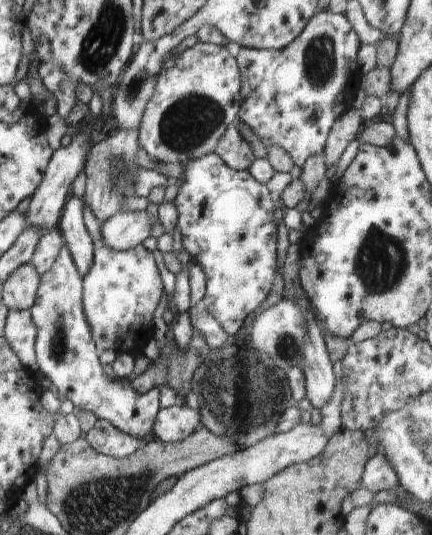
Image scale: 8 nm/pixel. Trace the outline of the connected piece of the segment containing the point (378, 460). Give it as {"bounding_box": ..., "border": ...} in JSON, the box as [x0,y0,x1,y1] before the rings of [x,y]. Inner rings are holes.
{"bounding_box":[360,453,398,492],"border":[[[376,453],[369,458],[364,467],[360,488],[366,488],[370,492],[390,491],[398,485],[396,471],[390,466],[385,455]]]}

